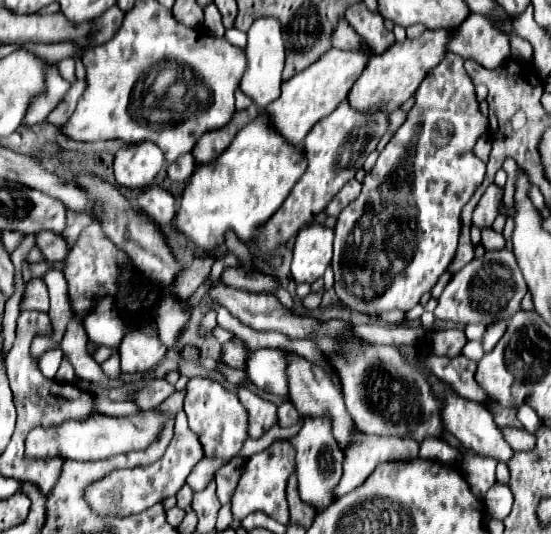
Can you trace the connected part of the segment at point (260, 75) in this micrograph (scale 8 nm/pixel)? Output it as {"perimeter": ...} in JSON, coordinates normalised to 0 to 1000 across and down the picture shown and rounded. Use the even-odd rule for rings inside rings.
{"perimeter":[[[470,34],[466,41],[459,41],[459,49],[448,60],[445,105],[448,105],[448,131],[437,146],[437,169],[474,206],[481,206],[510,176],[510,135],[517,120],[517,82],[510,67],[510,45],[503,41],[503,34]]]}

